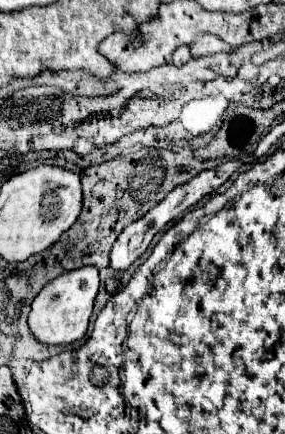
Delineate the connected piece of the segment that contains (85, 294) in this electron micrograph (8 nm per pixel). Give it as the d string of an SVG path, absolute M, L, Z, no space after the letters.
M83 266L71 272L65 272L51 280L31 304L29 328L33 336L49 346L69 346L81 340L89 326L89 316L93 312L93 302L99 290L99 270L93 266Z

